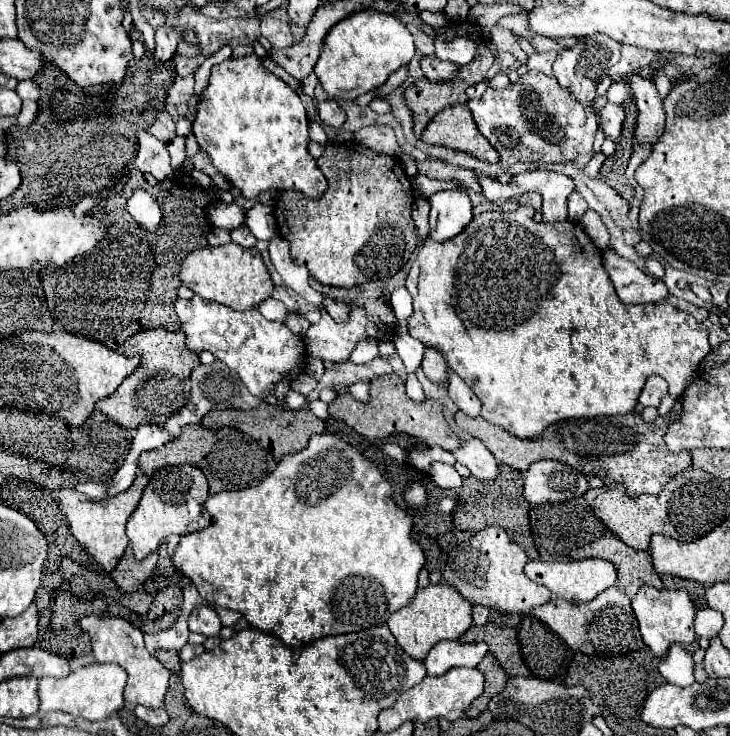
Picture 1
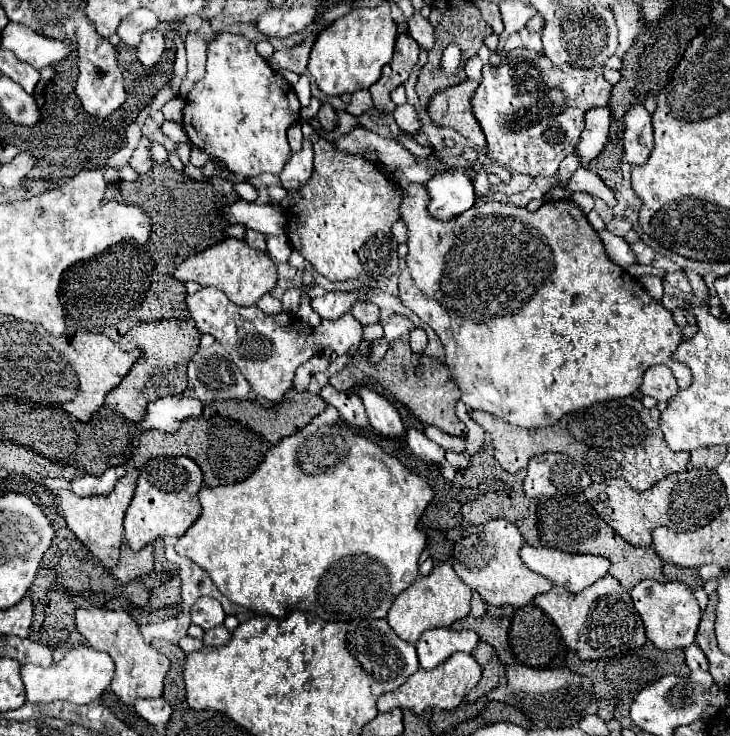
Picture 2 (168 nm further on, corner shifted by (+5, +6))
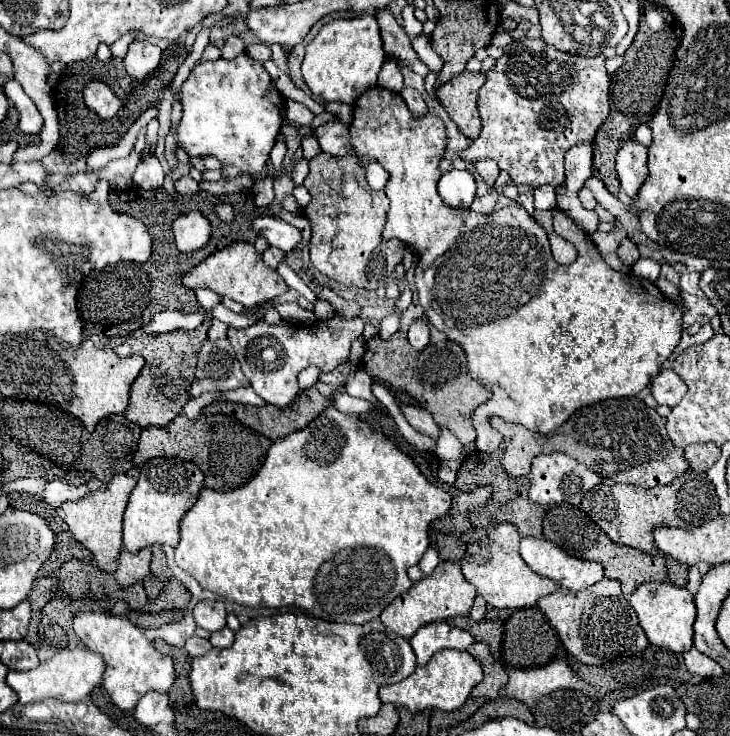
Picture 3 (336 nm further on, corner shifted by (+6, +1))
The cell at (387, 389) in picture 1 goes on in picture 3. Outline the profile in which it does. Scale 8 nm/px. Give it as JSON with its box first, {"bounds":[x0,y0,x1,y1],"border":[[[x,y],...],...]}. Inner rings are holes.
{"bounds":[363,332,491,444],"border":[[[395,332],[387,342],[379,336],[367,340],[367,352],[363,356],[363,370],[371,376],[389,384],[393,390],[401,390],[415,398],[425,410],[429,410],[439,426],[453,432],[463,444],[475,442],[475,428],[471,424],[471,412],[479,404],[491,398],[491,392],[477,384],[467,374],[465,354],[459,344],[445,340],[429,344],[425,350],[413,350],[407,342],[407,332]]]}

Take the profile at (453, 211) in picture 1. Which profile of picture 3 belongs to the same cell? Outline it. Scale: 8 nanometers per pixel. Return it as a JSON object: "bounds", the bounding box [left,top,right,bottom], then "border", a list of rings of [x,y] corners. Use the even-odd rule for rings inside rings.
{"bounds":[437,170,475,210],"border":[[[449,170],[441,176],[437,192],[447,206],[465,210],[475,198],[475,178],[467,170]]]}

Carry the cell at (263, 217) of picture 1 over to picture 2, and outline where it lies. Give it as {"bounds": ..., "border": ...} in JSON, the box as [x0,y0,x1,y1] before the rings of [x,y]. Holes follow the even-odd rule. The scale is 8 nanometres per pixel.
{"bounds":[268,235,292,263],"border":[[[286,235],[282,237],[268,237],[268,255],[278,263],[288,263],[292,253],[292,243]]]}

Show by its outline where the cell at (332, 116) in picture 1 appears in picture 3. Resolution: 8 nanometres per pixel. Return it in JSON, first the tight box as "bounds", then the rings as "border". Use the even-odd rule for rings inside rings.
{"bounds":[315,122,355,156],"border":[[[327,122],[323,126],[317,126],[315,134],[317,134],[317,140],[319,140],[323,152],[327,152],[331,156],[355,154],[353,144],[349,142],[349,124]]]}

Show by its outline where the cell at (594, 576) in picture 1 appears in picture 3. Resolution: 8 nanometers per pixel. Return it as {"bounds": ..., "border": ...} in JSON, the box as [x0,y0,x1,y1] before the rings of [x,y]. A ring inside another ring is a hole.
{"bounds":[521,538,603,592],"border":[[[523,538],[521,558],[539,576],[547,576],[571,592],[587,590],[603,578],[603,566],[589,560],[577,560],[543,538]]]}

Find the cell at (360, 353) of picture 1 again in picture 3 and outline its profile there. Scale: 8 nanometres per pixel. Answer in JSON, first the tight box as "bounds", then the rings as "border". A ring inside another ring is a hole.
{"bounds":[227,318,363,408],"border":[[[331,318],[325,322],[317,322],[313,326],[293,326],[287,322],[281,324],[265,324],[257,322],[251,324],[249,328],[237,330],[229,326],[227,338],[237,354],[237,360],[241,362],[243,374],[249,378],[253,390],[267,402],[277,408],[287,406],[295,394],[299,392],[297,386],[297,374],[305,370],[307,366],[317,366],[323,372],[331,372],[335,366],[347,362],[349,348],[353,340],[361,338],[363,332],[363,320],[353,318],[353,320],[339,320]]]}

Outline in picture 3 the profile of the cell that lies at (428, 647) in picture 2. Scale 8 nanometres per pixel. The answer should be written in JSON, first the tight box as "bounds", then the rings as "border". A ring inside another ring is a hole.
{"bounds":[411,622,473,666],"border":[[[435,622],[419,628],[419,632],[411,638],[411,646],[417,656],[417,664],[425,666],[433,654],[453,648],[453,650],[467,650],[473,644],[473,636],[465,630],[451,628],[445,622]]]}

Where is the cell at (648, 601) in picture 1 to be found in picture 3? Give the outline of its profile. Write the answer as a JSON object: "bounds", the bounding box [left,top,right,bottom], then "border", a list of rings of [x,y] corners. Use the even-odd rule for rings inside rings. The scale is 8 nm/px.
{"bounds":[629,582,695,652],"border":[[[647,582],[641,584],[629,598],[633,610],[639,616],[639,624],[649,642],[673,652],[687,652],[693,646],[693,622],[695,622],[695,598],[687,588],[673,586],[671,582]]]}

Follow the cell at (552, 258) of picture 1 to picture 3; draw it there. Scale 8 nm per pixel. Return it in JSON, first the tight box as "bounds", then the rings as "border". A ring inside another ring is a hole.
{"bounds":[351,86,681,452],"border":[[[375,86],[361,94],[353,106],[351,144],[357,154],[377,160],[391,174],[385,188],[391,208],[383,238],[399,238],[411,246],[417,256],[417,296],[427,322],[465,350],[469,376],[493,394],[489,404],[481,404],[471,414],[477,430],[477,448],[481,452],[497,450],[499,440],[497,432],[489,426],[491,416],[523,424],[537,434],[549,434],[583,406],[639,394],[661,372],[665,360],[679,344],[681,310],[673,306],[653,282],[615,272],[603,260],[589,234],[583,234],[583,230],[557,208],[553,210],[555,232],[573,242],[579,252],[577,260],[567,266],[553,260],[543,226],[517,204],[495,210],[493,214],[475,214],[473,210],[453,210],[445,206],[437,194],[437,182],[441,178],[439,162],[445,142],[447,134],[441,118],[427,114],[423,120],[413,120],[397,92]]]}

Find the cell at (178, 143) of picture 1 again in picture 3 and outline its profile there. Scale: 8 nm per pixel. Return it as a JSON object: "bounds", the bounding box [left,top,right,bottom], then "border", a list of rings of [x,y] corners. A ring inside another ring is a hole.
{"bounds":[175,176,199,194],"border":[[[181,176],[181,178],[175,182],[175,188],[177,188],[177,192],[181,192],[181,194],[195,194],[195,192],[199,192],[199,184],[197,184],[193,178],[189,178],[189,176]]]}

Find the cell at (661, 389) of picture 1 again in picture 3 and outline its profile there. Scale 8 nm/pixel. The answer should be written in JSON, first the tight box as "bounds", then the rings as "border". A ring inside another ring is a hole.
{"bounds":[651,368,687,406],"border":[[[671,368],[659,372],[653,380],[651,380],[651,394],[659,404],[665,406],[677,406],[681,402],[681,398],[687,394],[687,386],[683,382],[683,378],[673,372]]]}

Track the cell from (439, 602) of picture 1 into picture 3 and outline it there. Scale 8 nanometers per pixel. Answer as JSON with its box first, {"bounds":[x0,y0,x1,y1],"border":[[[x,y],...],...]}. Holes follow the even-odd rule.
{"bounds":[379,562,477,638],"border":[[[439,562],[437,568],[433,570],[433,574],[415,582],[405,594],[401,594],[397,600],[393,600],[381,612],[379,618],[395,634],[399,634],[403,638],[413,638],[415,632],[425,624],[433,624],[437,620],[445,622],[447,618],[453,618],[453,616],[465,616],[471,610],[475,596],[477,596],[477,590],[475,590],[475,586],[465,582],[459,562]]]}

